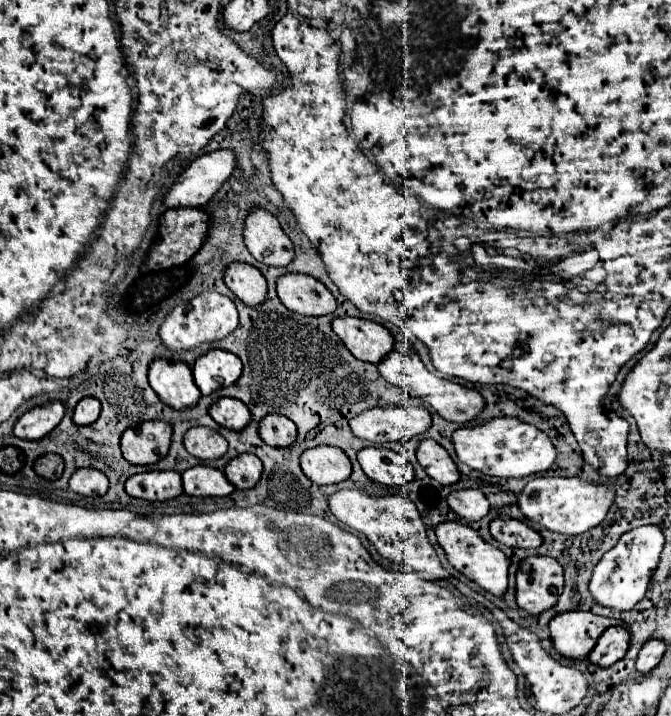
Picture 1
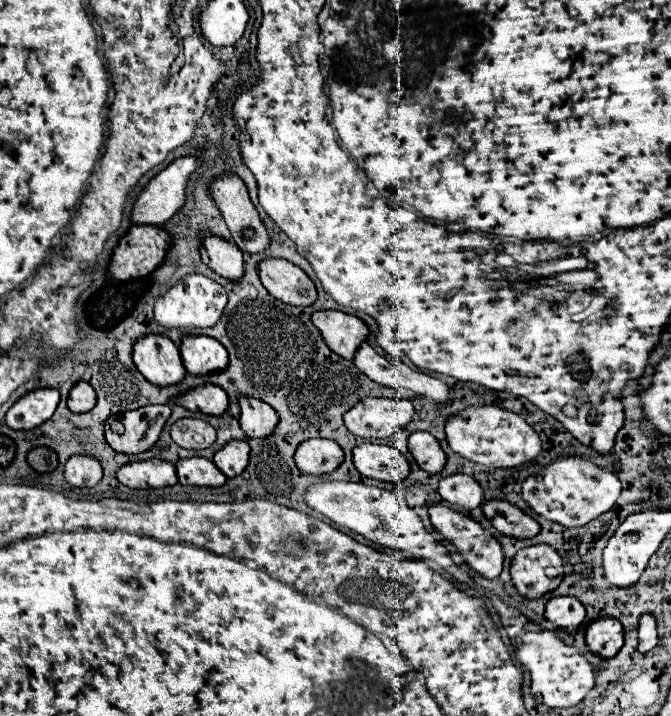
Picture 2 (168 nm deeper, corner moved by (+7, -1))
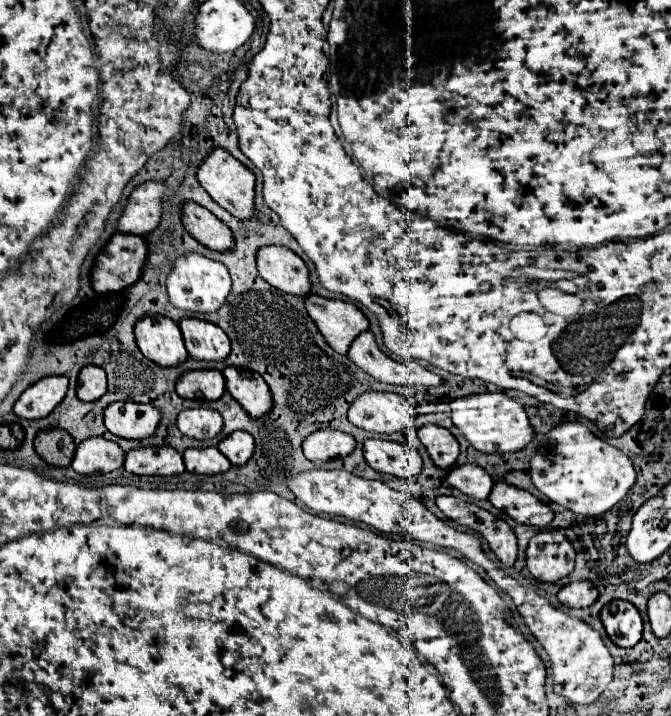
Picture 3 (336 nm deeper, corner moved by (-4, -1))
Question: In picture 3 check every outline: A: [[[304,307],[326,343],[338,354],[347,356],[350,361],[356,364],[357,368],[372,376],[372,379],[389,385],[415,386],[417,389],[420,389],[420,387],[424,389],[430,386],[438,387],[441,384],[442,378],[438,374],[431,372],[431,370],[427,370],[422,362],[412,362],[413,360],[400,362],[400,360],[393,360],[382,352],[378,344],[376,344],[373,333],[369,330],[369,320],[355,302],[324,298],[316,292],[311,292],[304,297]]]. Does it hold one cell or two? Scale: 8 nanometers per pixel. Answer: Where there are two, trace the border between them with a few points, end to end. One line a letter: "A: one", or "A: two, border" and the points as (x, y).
A: two, border (368, 329), (362, 331), (349, 344), (345, 354)

